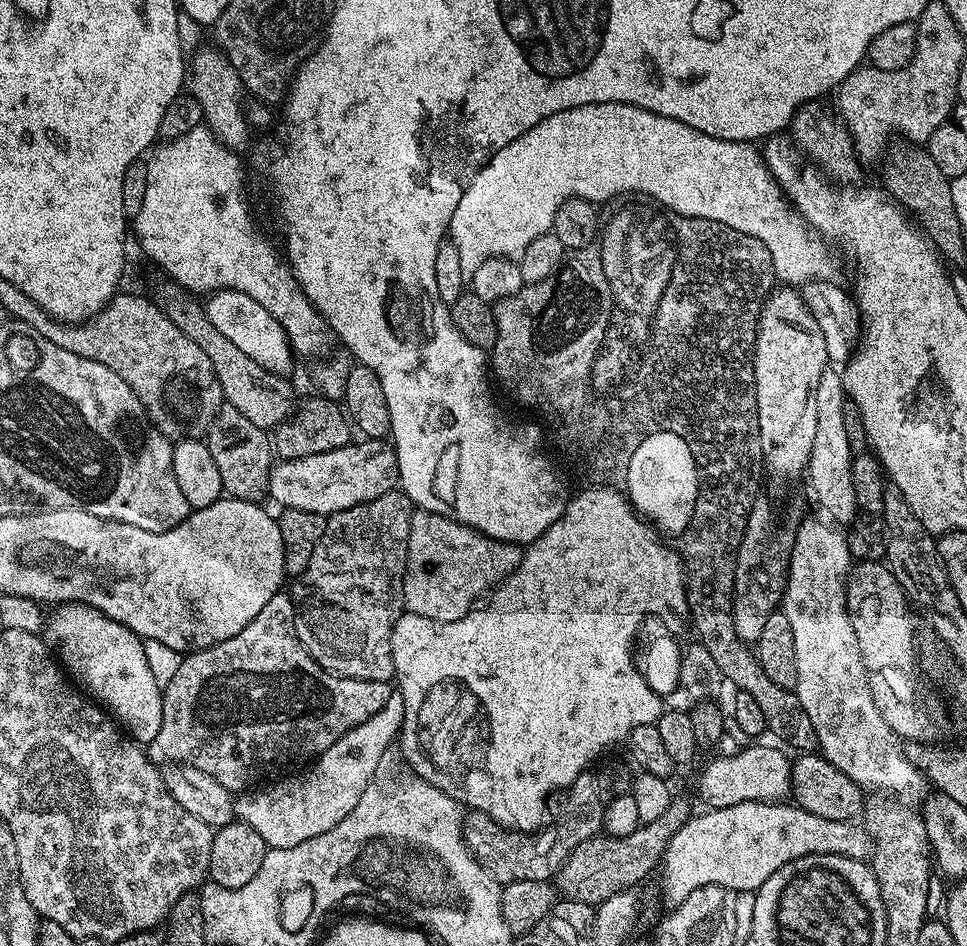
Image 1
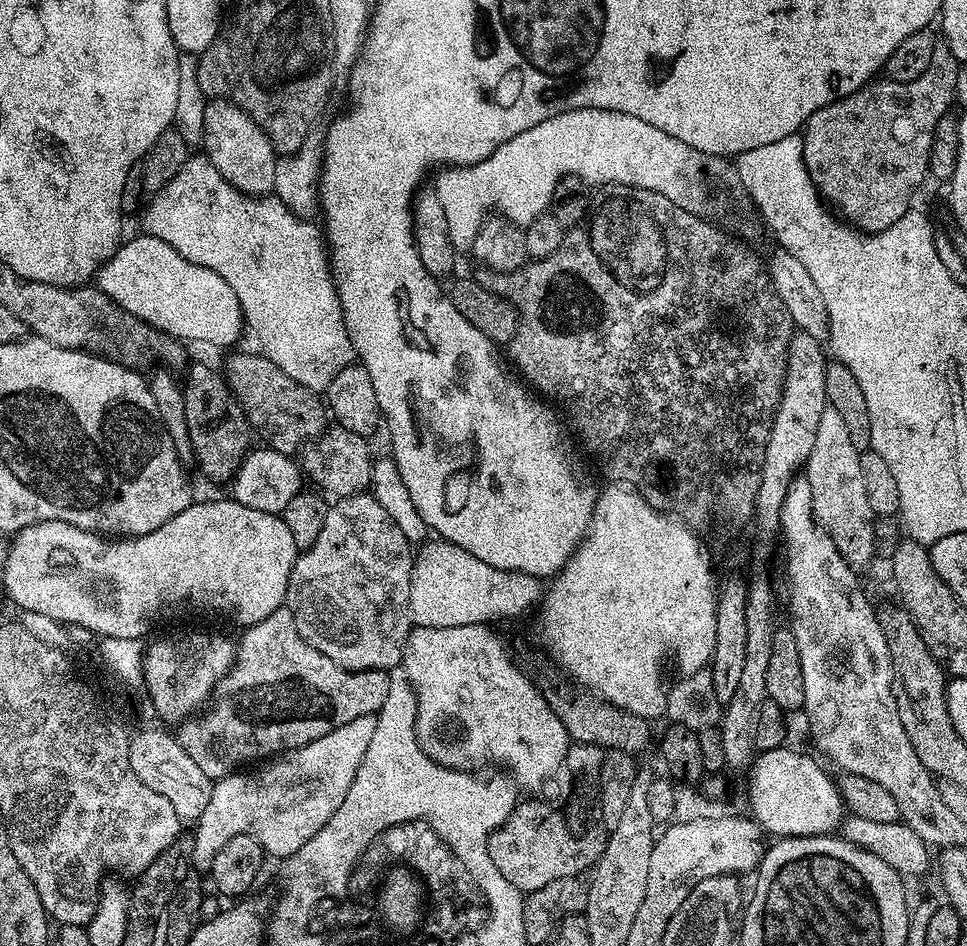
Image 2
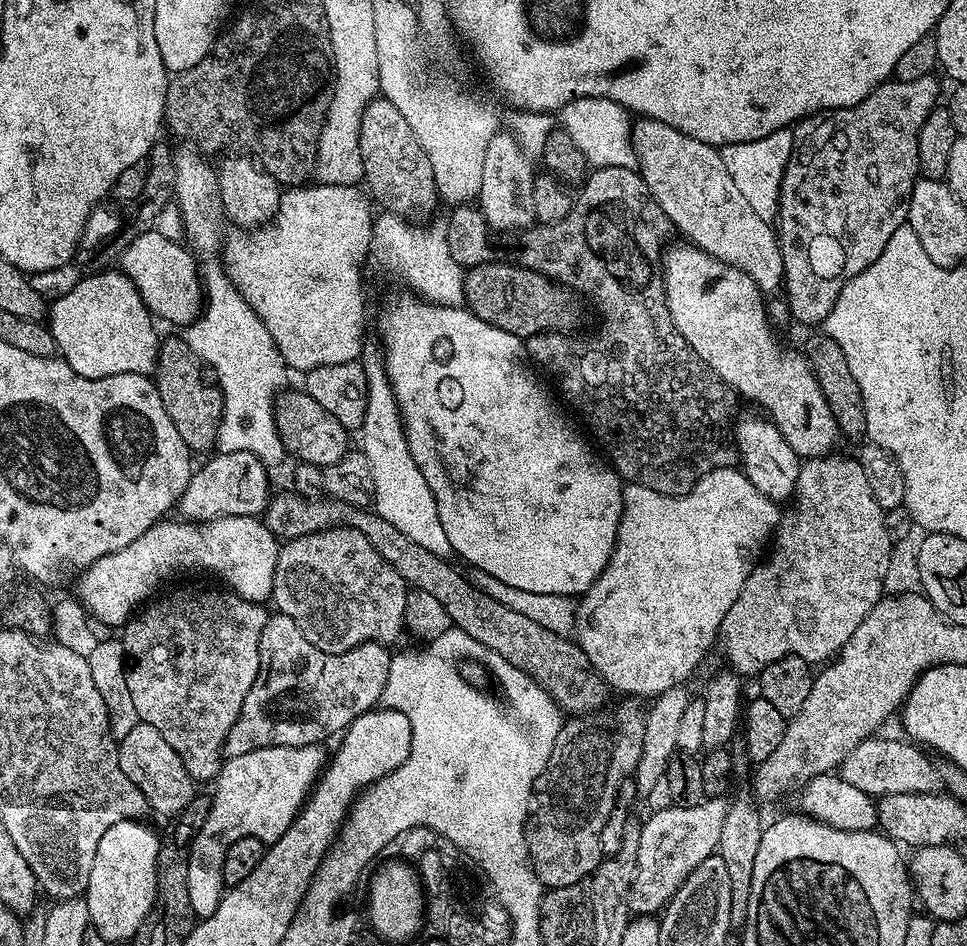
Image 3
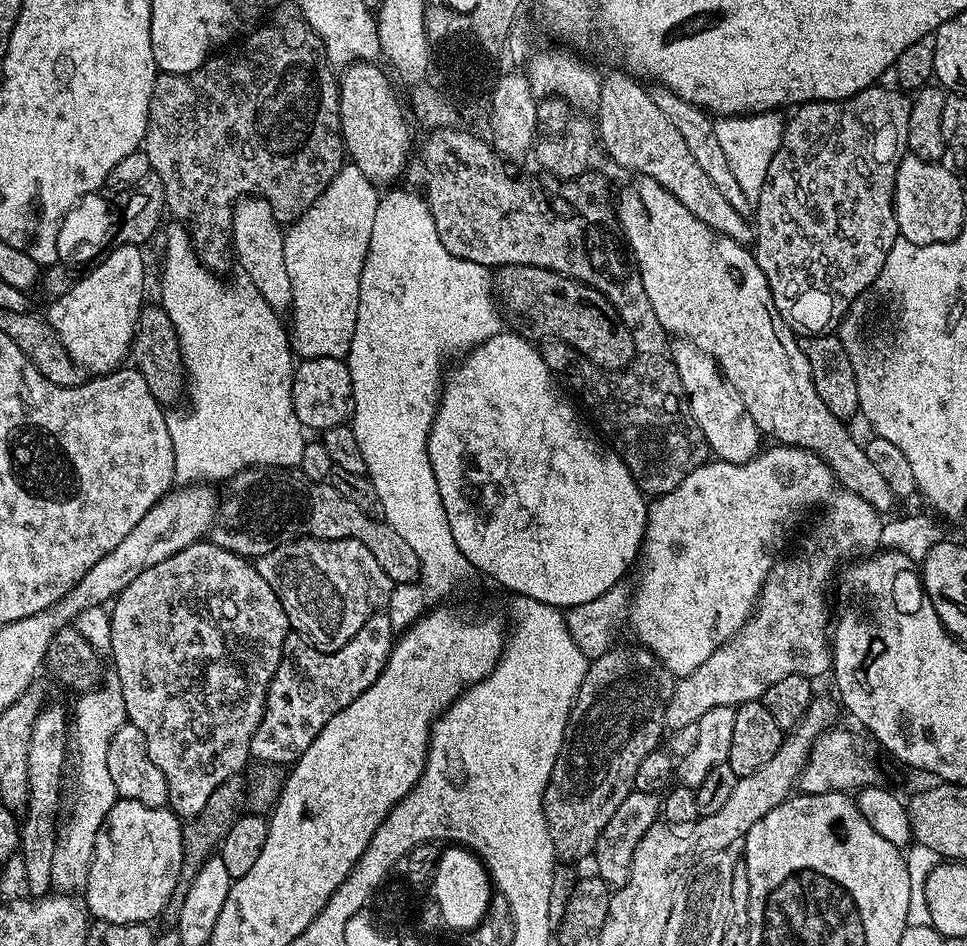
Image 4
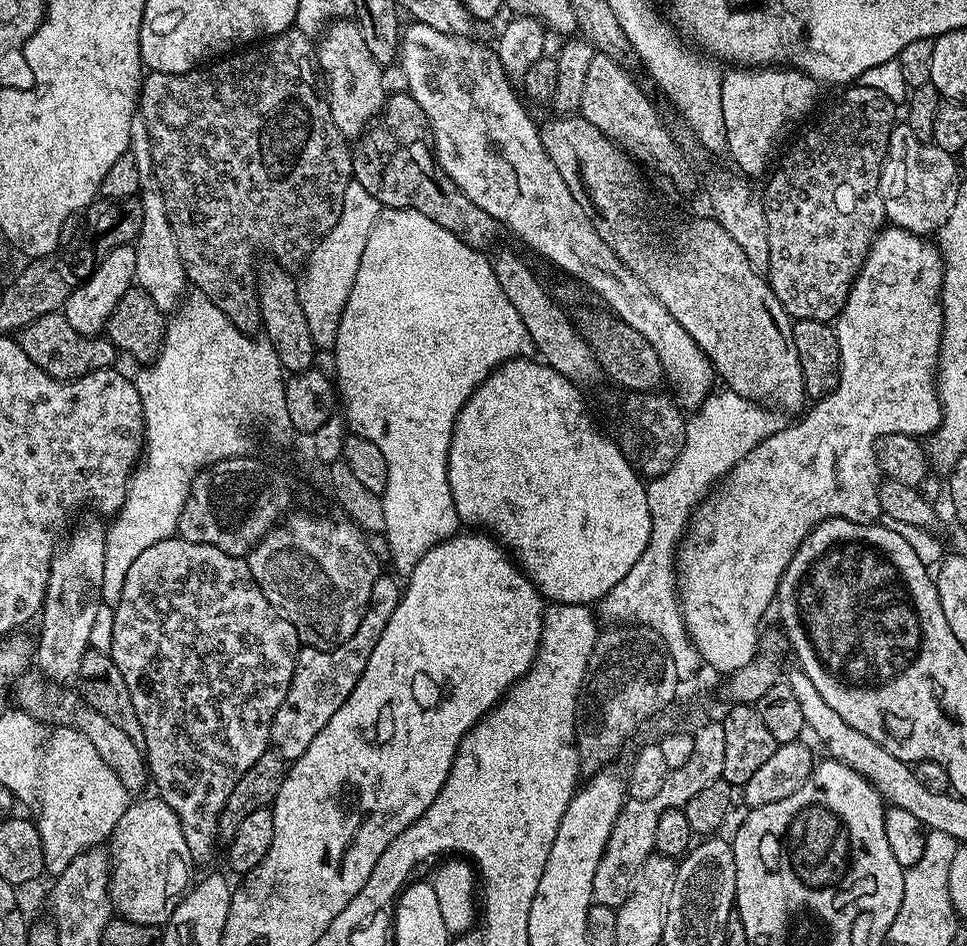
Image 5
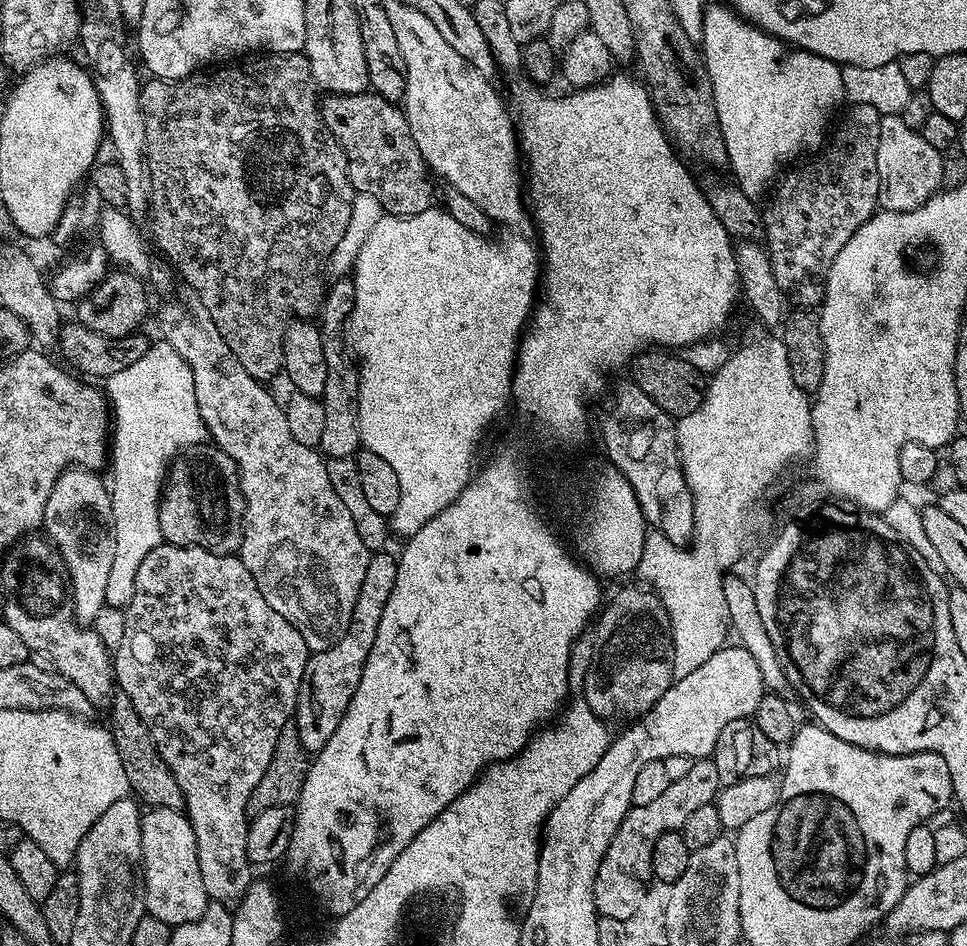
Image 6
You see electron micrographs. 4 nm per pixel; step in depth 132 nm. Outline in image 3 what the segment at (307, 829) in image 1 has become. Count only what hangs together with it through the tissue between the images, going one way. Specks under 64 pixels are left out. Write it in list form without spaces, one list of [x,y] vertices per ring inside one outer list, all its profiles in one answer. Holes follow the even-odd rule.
[[[323,743],[306,746],[266,746],[250,750],[250,754],[227,757],[221,763],[220,773],[214,781],[216,789],[210,792],[210,814],[206,814],[206,822],[202,822],[202,830],[198,830],[188,850],[186,890],[190,893],[190,906],[197,918],[209,916],[214,914],[214,910],[218,910],[218,902],[226,888],[222,878],[222,862],[226,862],[226,850],[231,844],[238,842],[238,838],[249,836],[258,838],[267,846],[278,842],[278,838],[282,838],[282,834],[290,830],[294,818],[312,795],[316,781],[320,779],[320,773],[324,771],[330,759],[329,753],[324,753],[324,747]]]

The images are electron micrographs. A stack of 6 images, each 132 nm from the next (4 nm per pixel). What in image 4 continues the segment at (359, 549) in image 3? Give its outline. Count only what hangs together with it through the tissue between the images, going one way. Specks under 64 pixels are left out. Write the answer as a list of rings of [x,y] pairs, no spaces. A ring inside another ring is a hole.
[[[292,540],[289,544],[279,544],[270,550],[270,554],[259,557],[255,565],[258,574],[270,582],[270,590],[278,594],[278,602],[282,602],[282,610],[286,610],[291,631],[303,636],[319,652],[336,652],[346,646],[346,642],[350,642],[350,638],[362,630],[364,623],[387,605],[394,587],[386,570],[378,566],[374,554],[370,554],[370,550],[366,550],[366,546],[357,540]]]

